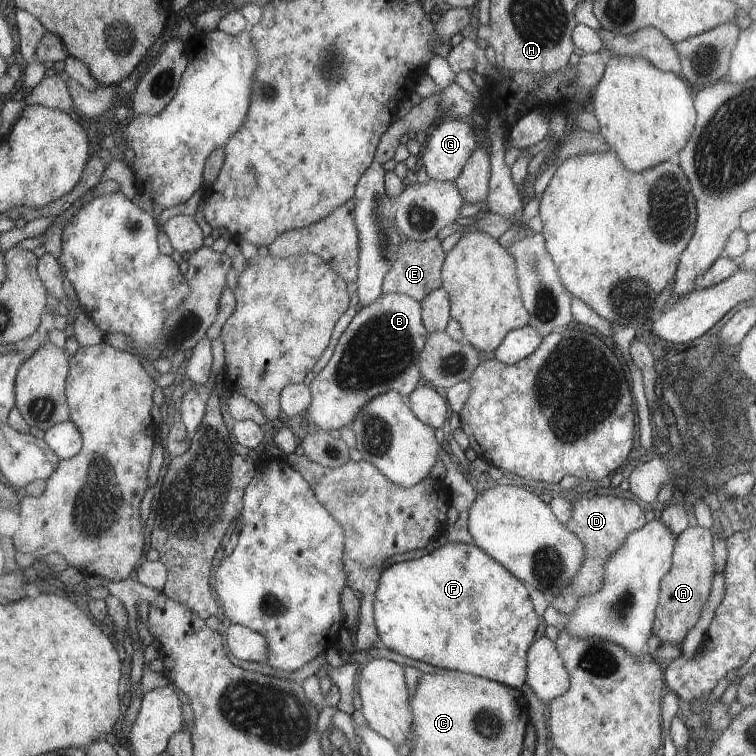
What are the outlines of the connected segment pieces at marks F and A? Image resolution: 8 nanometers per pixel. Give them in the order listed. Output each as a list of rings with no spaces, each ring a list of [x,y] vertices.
[[[447,542],[417,560],[391,564],[380,572],[372,618],[380,646],[432,667],[470,673],[517,690],[525,678],[525,650],[533,641],[537,618],[527,588],[476,545]]]
[[[688,526],[676,538],[672,548],[672,567],[660,581],[660,602],[655,611],[653,633],[661,641],[678,645],[692,628],[710,592],[714,567],[712,560],[712,532],[702,527]]]

